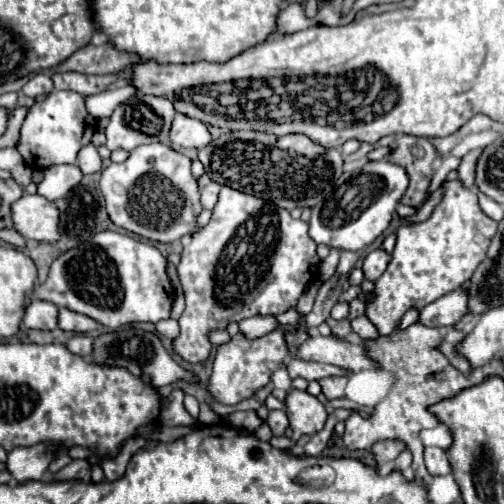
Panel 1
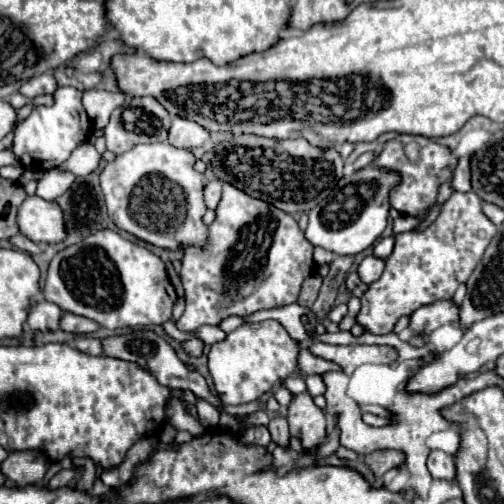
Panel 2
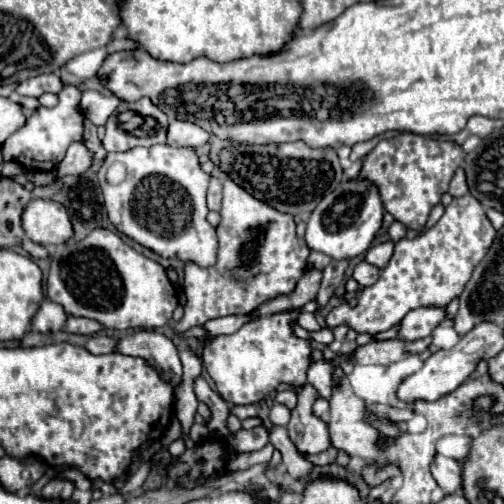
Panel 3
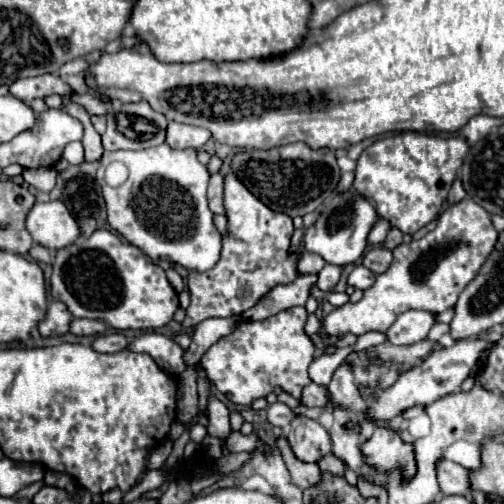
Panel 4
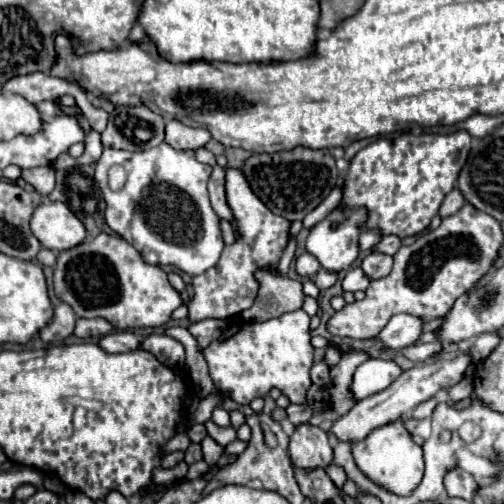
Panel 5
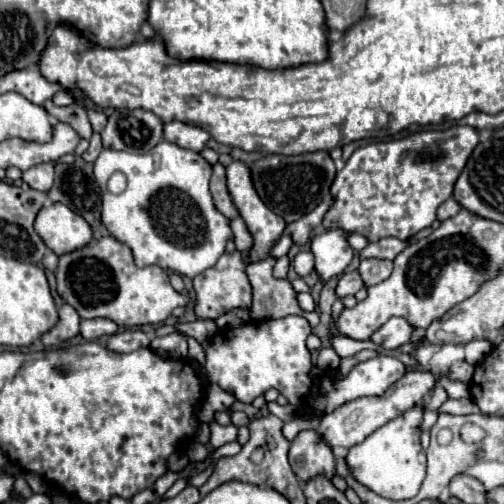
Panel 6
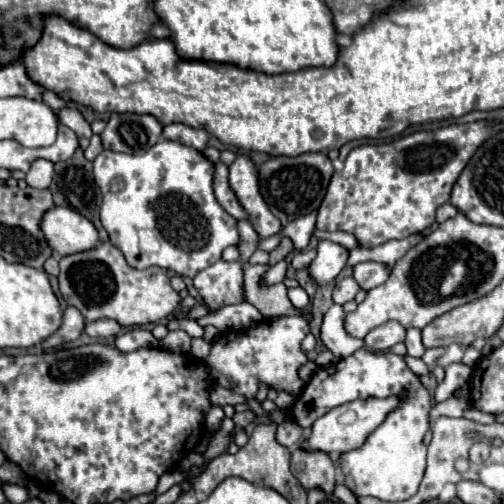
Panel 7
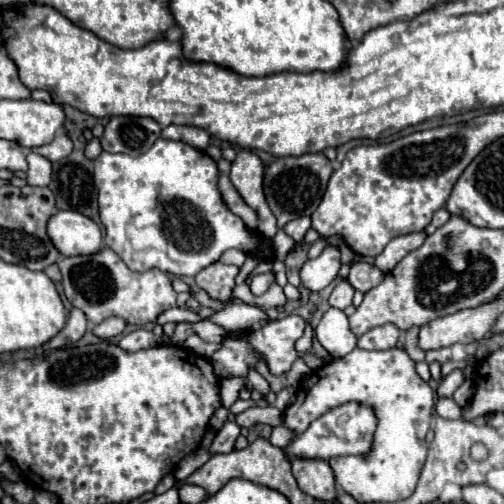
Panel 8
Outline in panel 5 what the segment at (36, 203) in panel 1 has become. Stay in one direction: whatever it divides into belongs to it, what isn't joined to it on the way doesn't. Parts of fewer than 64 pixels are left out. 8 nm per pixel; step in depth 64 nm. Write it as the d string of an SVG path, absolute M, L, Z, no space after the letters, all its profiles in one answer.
M64 202L40 204L30 220L32 234L40 240L42 248L62 252L82 244L88 236L82 220L78 220Z

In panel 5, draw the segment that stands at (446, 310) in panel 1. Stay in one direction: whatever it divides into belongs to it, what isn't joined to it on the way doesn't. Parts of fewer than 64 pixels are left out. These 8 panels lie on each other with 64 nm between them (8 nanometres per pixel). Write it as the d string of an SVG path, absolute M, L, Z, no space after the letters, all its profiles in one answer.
M396 314L376 336L384 346L392 350L400 350L412 346L422 334L422 320L410 314Z

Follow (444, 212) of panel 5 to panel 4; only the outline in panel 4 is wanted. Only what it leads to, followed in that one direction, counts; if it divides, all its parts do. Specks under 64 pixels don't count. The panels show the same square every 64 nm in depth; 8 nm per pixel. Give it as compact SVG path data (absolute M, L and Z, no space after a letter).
M456 180L456 182L452 184L450 194L448 194L448 204L450 204L450 206L452 206L452 204L458 204L458 202L464 200L464 198L466 198L466 192L464 192L464 188L462 188L462 182Z

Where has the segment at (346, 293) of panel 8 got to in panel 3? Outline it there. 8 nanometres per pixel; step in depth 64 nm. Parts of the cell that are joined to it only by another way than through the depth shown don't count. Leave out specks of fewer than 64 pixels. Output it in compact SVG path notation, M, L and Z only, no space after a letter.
M360 262L356 268L354 268L354 274L352 278L358 282L360 288L366 288L366 286L372 286L380 276L380 270L368 262Z

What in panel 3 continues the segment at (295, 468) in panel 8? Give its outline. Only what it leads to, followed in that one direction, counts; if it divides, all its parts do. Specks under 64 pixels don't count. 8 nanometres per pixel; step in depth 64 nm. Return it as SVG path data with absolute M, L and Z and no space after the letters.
M306 384L298 394L298 404L288 422L288 436L302 454L320 454L330 448L328 426L312 414L312 404L320 398L314 386Z

